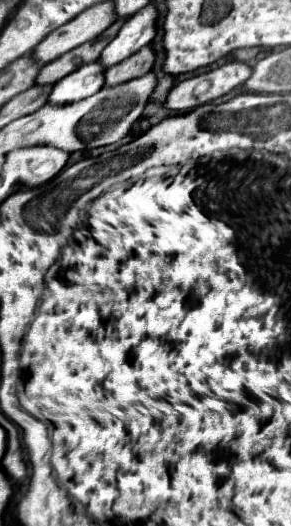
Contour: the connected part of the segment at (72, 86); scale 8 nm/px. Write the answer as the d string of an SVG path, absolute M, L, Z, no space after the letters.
M95 63L83 65L83 69L77 69L75 73L69 73L67 77L63 77L63 81L59 81L51 89L51 93L47 97L47 103L49 105L77 103L77 101L83 101L83 99L91 97L101 87L103 87L103 73L99 73L99 69L95 69Z

